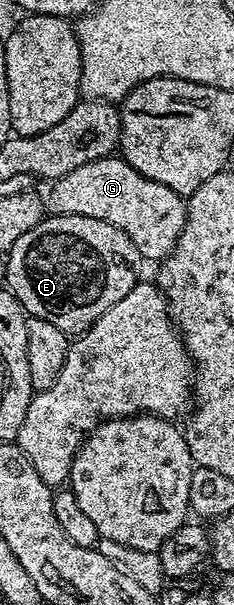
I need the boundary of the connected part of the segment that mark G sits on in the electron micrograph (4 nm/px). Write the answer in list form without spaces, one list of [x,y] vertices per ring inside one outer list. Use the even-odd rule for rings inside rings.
[[[111,154],[92,162],[84,162],[84,166],[76,166],[76,170],[68,170],[68,174],[53,181],[47,188],[50,189],[44,192],[44,208],[49,215],[83,216],[84,218],[107,220],[112,226],[124,230],[124,234],[128,234],[128,238],[132,238],[139,257],[143,261],[161,262],[165,260],[167,254],[176,246],[186,225],[186,200],[184,197],[160,182],[152,182],[152,178],[144,178],[144,174],[132,170],[132,166],[128,166],[128,162],[118,154]]]

